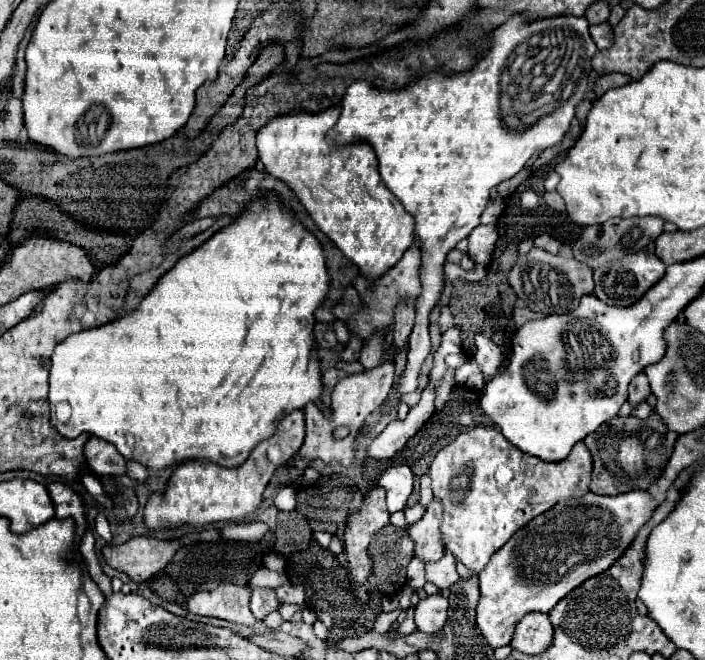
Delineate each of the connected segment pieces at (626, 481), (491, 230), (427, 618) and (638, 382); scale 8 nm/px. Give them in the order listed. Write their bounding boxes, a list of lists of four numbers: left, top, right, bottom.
[[584,412,678,496],[468,226,496,264],[416,596,448,634],[628,372,650,406]]

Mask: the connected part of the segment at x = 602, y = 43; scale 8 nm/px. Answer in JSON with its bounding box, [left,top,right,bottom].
[590,22,614,48]

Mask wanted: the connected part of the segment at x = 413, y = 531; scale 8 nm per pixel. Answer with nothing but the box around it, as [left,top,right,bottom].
[408,496,444,562]

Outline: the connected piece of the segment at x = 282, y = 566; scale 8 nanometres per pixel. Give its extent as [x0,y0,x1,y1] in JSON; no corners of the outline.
[264,552,286,572]

